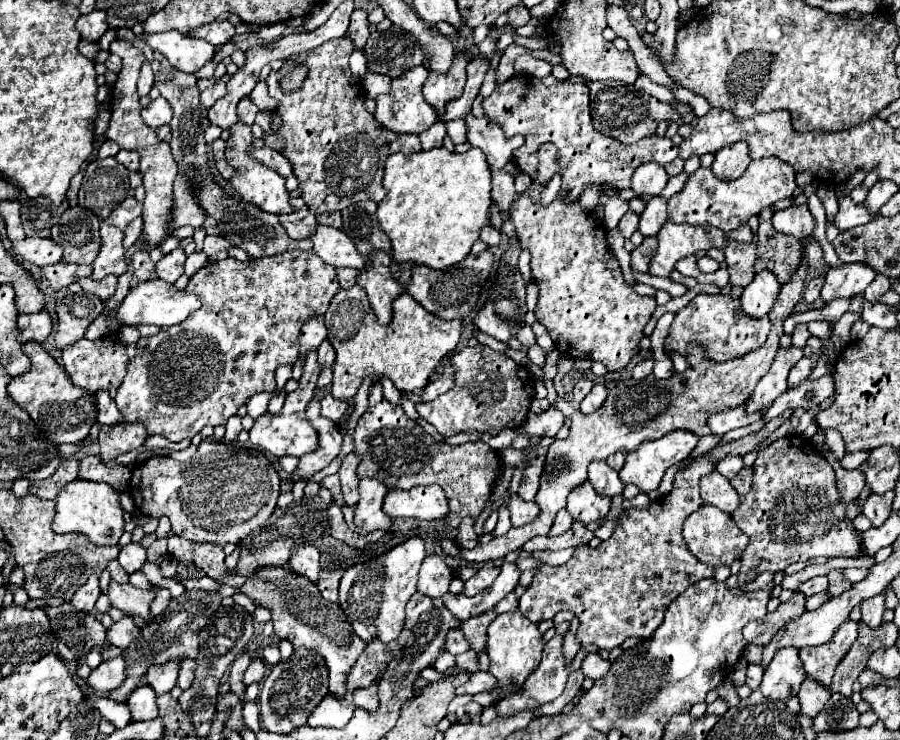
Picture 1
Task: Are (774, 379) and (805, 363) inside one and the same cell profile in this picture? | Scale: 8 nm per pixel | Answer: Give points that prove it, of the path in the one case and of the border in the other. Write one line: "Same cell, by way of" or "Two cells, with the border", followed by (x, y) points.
Two cells, with the border (788, 389), (787, 378), (791, 368), (801, 358), (805, 357)

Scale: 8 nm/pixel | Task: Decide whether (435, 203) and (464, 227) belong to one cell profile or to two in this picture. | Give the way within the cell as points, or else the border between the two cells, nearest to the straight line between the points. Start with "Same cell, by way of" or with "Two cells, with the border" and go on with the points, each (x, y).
Same cell, by way of (453, 219)

